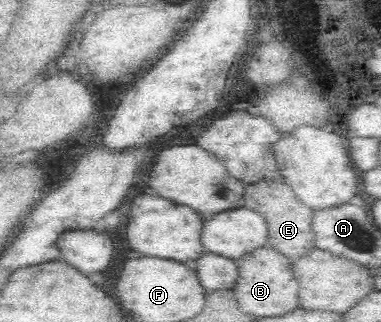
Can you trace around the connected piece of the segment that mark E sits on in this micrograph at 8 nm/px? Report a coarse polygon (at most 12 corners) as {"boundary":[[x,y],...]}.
{"boundary":[[277,181],[247,185],[267,243],[287,257],[313,247],[311,209]]}

